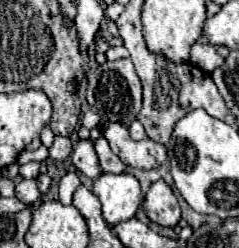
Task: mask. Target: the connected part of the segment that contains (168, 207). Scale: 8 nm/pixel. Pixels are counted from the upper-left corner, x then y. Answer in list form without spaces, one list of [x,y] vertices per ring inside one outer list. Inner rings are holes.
[[[158,180],[150,186],[146,198],[144,198],[144,212],[146,216],[160,224],[160,226],[170,226],[174,228],[180,220],[180,206],[178,206],[178,198],[174,196],[172,188],[164,182]]]

